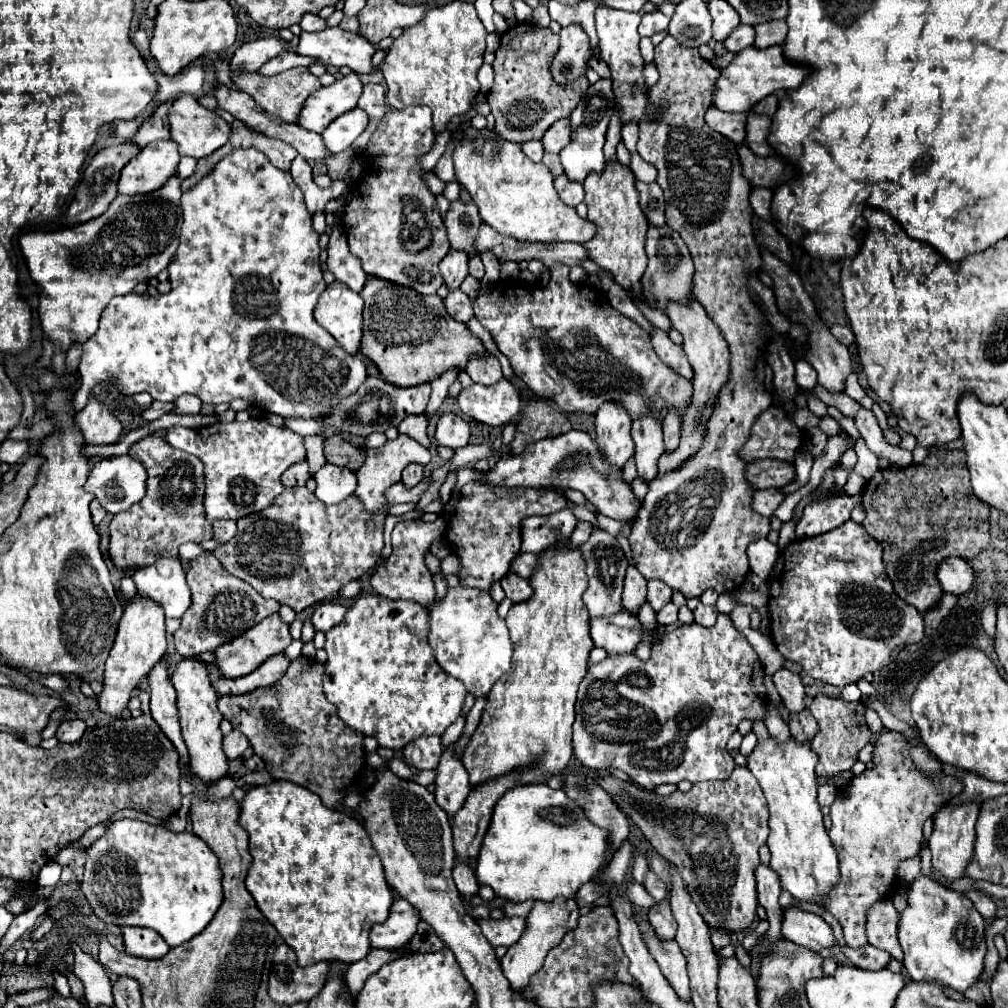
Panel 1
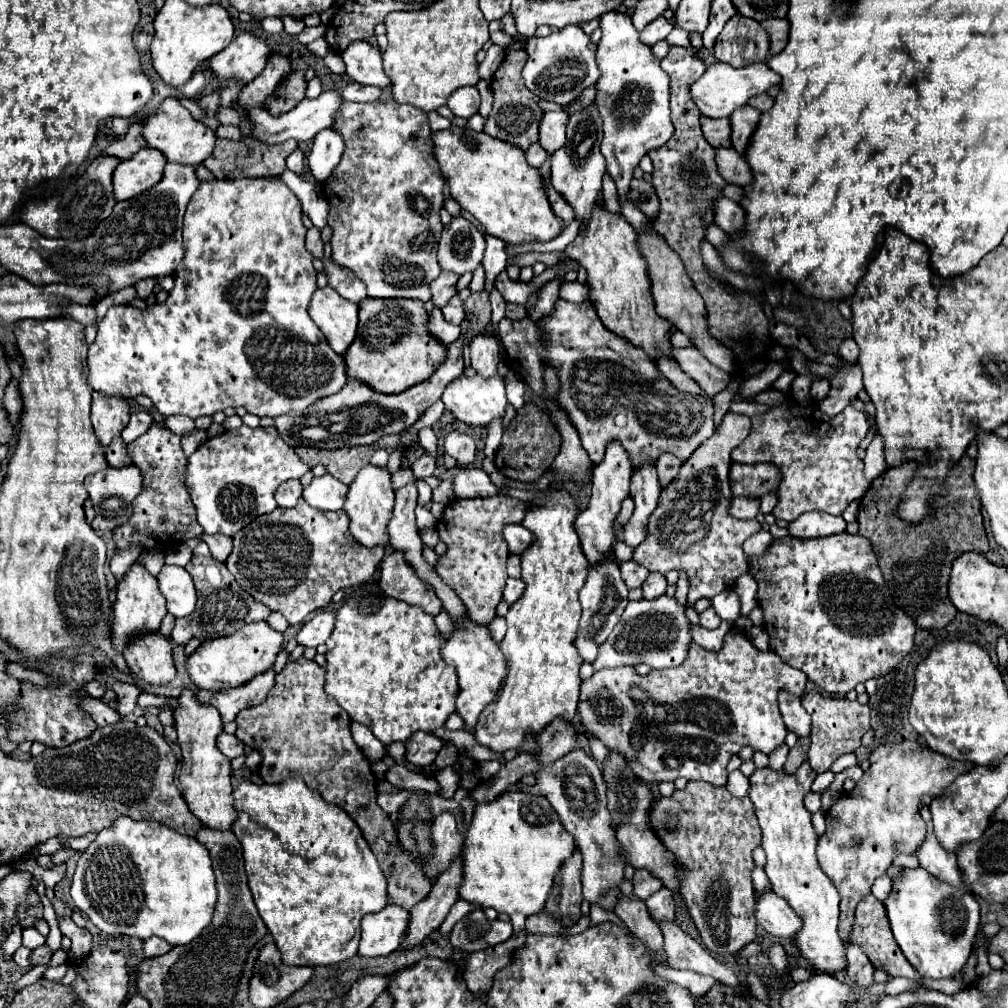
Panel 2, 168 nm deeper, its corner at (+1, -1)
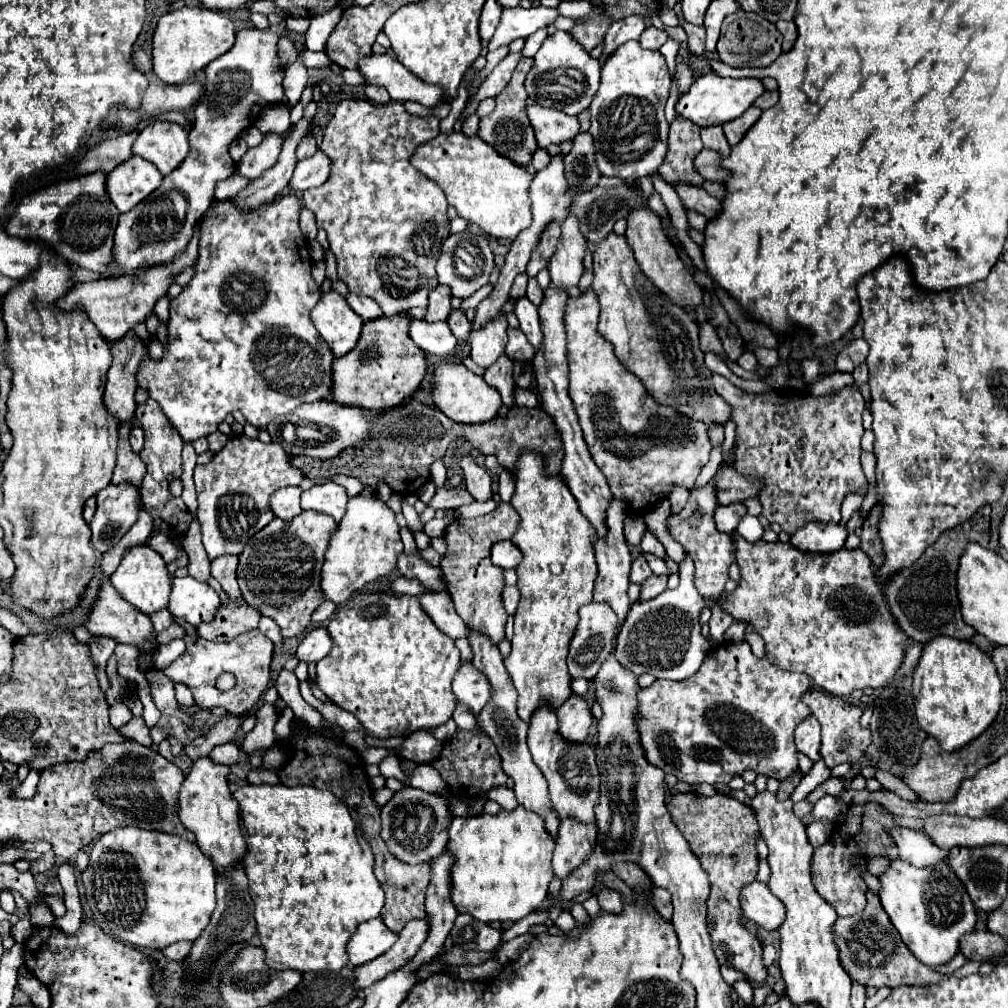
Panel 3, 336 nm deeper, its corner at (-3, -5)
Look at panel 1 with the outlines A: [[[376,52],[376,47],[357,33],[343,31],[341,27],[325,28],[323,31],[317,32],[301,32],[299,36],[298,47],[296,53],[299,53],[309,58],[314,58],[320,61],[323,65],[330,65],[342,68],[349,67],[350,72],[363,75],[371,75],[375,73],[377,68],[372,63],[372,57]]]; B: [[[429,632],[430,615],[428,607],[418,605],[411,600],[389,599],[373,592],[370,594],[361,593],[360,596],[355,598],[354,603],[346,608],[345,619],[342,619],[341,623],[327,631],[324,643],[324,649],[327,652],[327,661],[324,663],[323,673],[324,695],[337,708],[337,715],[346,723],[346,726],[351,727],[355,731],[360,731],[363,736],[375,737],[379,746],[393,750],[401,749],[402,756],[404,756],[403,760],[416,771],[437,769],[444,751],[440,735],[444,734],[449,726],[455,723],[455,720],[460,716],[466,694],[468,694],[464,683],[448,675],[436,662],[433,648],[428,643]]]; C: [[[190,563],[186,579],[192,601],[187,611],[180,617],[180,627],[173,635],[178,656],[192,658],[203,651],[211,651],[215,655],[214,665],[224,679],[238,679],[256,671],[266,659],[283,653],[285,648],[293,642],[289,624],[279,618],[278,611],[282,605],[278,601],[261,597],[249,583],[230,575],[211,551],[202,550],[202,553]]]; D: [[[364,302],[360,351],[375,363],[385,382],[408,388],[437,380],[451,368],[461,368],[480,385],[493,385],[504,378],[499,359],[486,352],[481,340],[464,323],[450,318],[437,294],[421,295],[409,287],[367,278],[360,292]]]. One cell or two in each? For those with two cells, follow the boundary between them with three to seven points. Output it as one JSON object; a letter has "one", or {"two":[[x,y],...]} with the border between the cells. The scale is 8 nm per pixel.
{"A":"one","B":{"two":[[439,736],[437,734],[420,736],[408,742],[401,749]]},"C":{"two":[[277,614],[270,614],[243,633],[222,642],[211,651]]},"D":{"two":[[486,353],[473,355],[464,365],[464,368]]}}

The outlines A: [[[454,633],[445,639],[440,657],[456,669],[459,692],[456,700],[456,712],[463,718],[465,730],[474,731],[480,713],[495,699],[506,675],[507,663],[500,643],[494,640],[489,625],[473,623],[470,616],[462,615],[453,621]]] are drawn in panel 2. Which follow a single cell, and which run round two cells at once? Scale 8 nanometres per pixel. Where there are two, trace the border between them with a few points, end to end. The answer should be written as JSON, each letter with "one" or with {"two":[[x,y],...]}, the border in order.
{"A":"one"}

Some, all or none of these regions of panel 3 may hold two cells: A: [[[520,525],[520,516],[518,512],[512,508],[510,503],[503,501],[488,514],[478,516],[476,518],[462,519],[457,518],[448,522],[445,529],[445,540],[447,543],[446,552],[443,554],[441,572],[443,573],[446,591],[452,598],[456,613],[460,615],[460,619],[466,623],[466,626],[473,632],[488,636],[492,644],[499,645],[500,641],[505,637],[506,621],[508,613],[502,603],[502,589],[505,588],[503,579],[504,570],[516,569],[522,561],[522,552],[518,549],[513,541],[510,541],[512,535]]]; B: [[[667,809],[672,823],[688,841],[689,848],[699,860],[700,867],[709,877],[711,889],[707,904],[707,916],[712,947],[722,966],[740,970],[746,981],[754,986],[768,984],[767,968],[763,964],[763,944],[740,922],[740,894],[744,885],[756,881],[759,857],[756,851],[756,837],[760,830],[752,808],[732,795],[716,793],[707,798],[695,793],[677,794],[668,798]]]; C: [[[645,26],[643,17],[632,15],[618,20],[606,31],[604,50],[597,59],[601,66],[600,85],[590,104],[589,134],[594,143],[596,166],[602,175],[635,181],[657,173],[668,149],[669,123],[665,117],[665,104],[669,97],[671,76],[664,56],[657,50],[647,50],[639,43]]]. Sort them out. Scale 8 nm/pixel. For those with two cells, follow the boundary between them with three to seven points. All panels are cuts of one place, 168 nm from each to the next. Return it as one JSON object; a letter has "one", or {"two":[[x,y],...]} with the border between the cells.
{"A":{"two":[[508,540],[501,539],[496,541],[491,546],[489,555],[493,563],[504,569]]},"B":"one","C":{"two":[[638,41],[630,39],[622,43],[602,63],[601,67]]}}

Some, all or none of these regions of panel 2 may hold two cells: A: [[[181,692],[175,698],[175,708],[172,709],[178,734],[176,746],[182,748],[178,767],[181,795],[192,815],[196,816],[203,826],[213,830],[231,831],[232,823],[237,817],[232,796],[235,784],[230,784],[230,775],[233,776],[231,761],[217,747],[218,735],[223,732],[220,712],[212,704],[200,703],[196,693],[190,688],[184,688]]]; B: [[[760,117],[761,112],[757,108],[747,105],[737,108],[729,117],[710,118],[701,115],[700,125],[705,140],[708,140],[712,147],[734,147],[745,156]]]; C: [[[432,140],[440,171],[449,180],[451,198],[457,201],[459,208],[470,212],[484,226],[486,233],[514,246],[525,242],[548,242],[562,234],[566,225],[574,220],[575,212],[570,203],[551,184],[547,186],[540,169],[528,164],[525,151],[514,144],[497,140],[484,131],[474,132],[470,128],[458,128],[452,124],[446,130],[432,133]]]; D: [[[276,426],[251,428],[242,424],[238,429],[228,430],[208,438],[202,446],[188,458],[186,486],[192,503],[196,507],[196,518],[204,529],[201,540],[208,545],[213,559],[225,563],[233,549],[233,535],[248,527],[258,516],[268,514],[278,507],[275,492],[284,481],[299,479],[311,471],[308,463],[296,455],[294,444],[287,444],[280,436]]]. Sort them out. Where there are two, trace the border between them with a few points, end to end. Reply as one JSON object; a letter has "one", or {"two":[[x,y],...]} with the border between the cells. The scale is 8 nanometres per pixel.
{"A":"one","B":{"two":[[729,116],[731,128],[730,143],[732,146]]},"C":{"two":[[547,186],[547,199],[551,209],[565,225]]},"D":{"two":[[204,534],[219,532],[232,537]]}}

